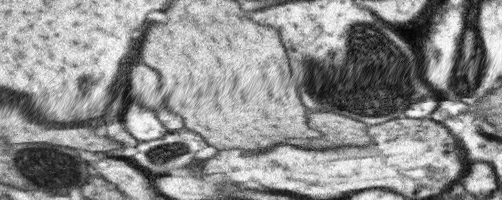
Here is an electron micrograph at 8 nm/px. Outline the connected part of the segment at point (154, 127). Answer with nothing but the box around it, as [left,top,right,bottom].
[122,103,168,142]

